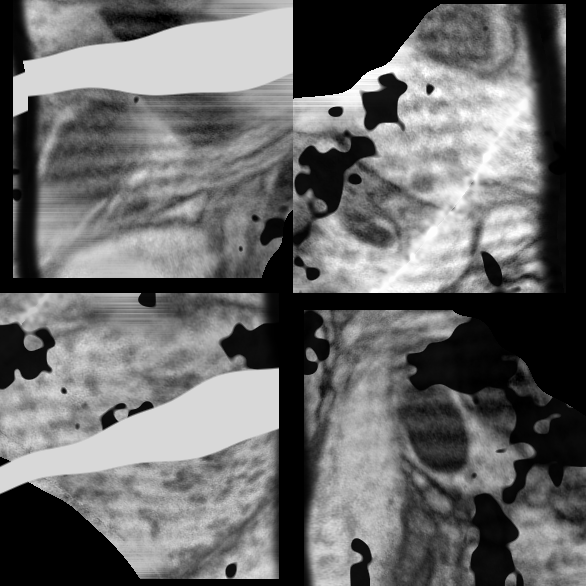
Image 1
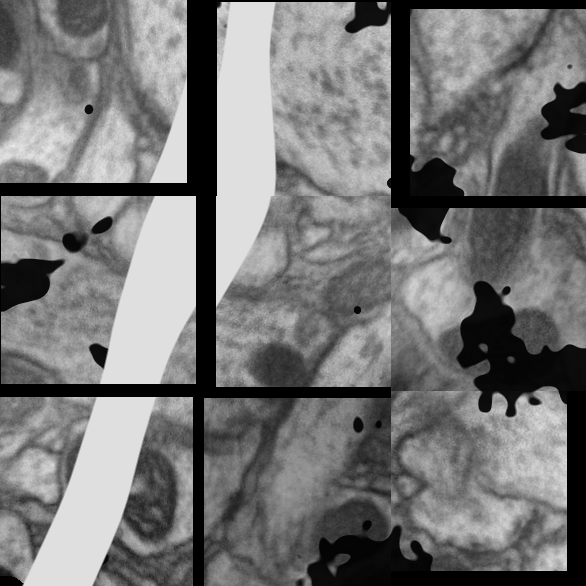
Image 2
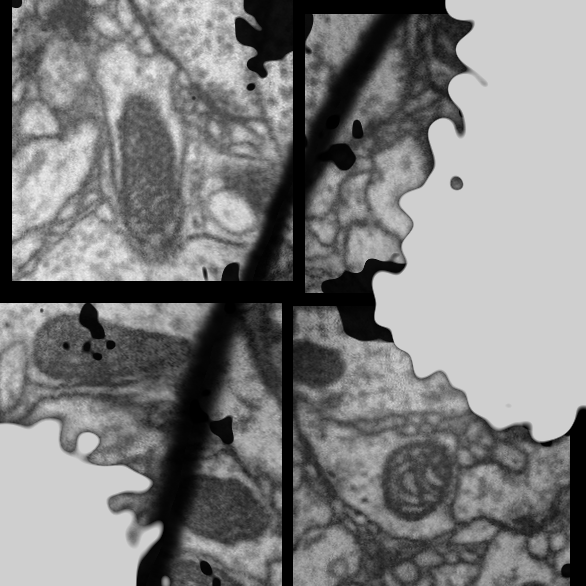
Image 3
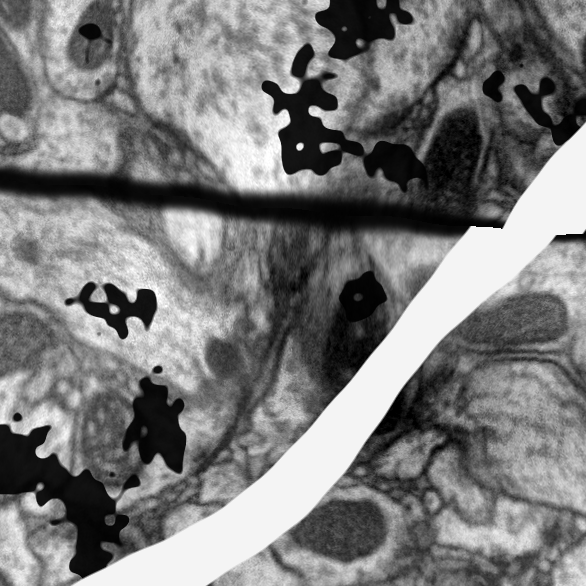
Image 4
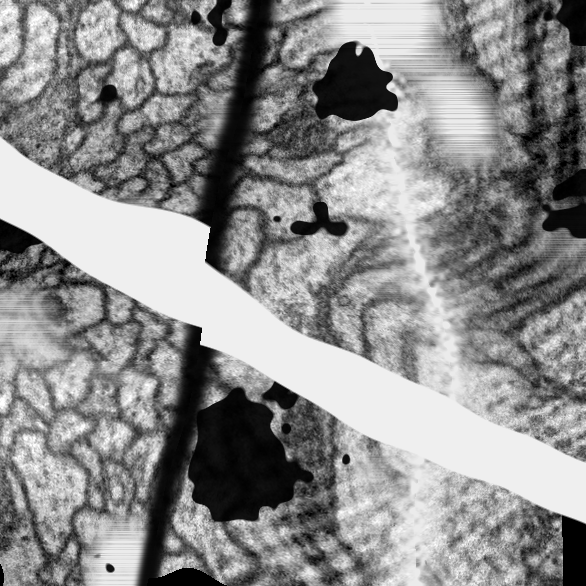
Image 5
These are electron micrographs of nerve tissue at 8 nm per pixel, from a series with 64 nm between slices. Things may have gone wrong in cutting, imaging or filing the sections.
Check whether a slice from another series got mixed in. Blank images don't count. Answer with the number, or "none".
5

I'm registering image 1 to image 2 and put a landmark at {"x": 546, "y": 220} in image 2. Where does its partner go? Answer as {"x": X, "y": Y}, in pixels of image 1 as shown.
{"x": 125, "y": 202}

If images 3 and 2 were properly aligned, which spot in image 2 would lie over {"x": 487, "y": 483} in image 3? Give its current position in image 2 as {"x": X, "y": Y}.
{"x": 32, "y": 466}

